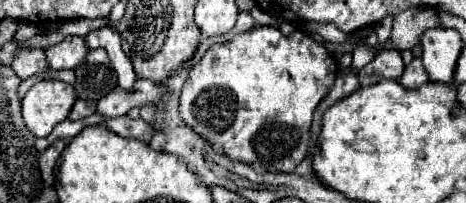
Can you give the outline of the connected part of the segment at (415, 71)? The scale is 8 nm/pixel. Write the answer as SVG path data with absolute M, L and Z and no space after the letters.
M413 58L411 64L405 66L405 72L403 72L403 76L401 76L399 82L401 82L405 88L411 88L411 90L421 88L423 84L429 82L429 74L425 72L421 58Z

